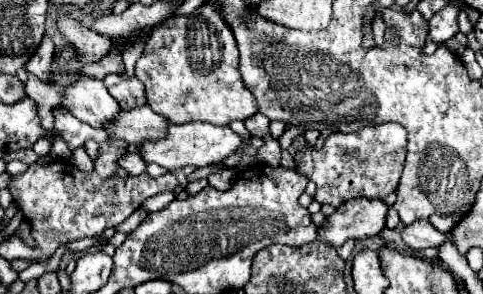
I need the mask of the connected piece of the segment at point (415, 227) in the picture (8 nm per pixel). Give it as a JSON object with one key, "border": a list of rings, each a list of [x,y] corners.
{"border":[[[415,221],[411,225],[405,225],[401,233],[401,239],[411,249],[427,249],[427,247],[438,247],[446,241],[446,235],[441,233],[429,221]]]}

